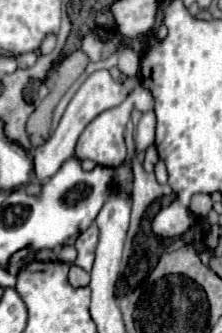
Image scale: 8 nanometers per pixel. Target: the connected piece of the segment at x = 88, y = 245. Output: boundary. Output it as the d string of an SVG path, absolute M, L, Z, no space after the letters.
M91 227L75 239L75 249L77 249L77 259L75 265L79 265L85 271L91 271L93 265L93 255L95 255L95 245L97 245L97 229Z

